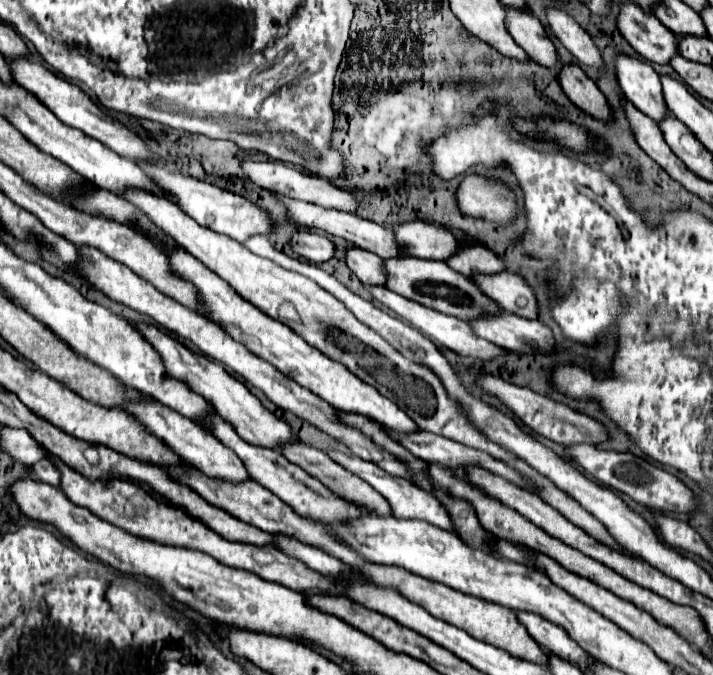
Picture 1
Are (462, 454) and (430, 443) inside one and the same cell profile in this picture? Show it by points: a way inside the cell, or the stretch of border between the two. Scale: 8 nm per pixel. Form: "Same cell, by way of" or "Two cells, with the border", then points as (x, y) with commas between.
Same cell, by way of (439, 442)

